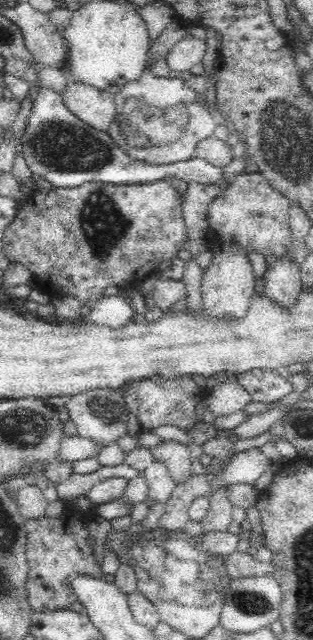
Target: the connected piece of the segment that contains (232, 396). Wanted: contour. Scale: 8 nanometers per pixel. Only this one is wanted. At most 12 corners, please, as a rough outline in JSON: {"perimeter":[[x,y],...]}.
{"perimeter":[[234,379],[218,384],[206,398],[214,416],[227,416],[251,400]]}

